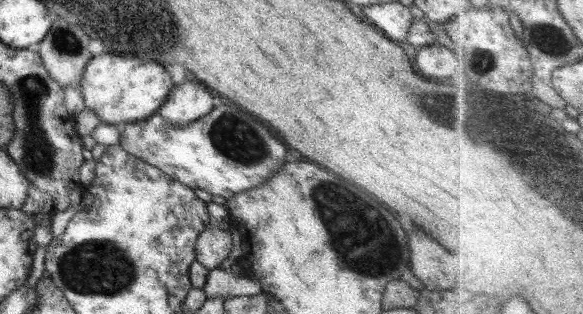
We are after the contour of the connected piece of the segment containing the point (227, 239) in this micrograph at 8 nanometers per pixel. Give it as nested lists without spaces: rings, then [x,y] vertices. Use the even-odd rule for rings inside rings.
[[[212,224],[196,238],[196,260],[208,269],[220,267],[231,251],[232,237],[227,226]]]

